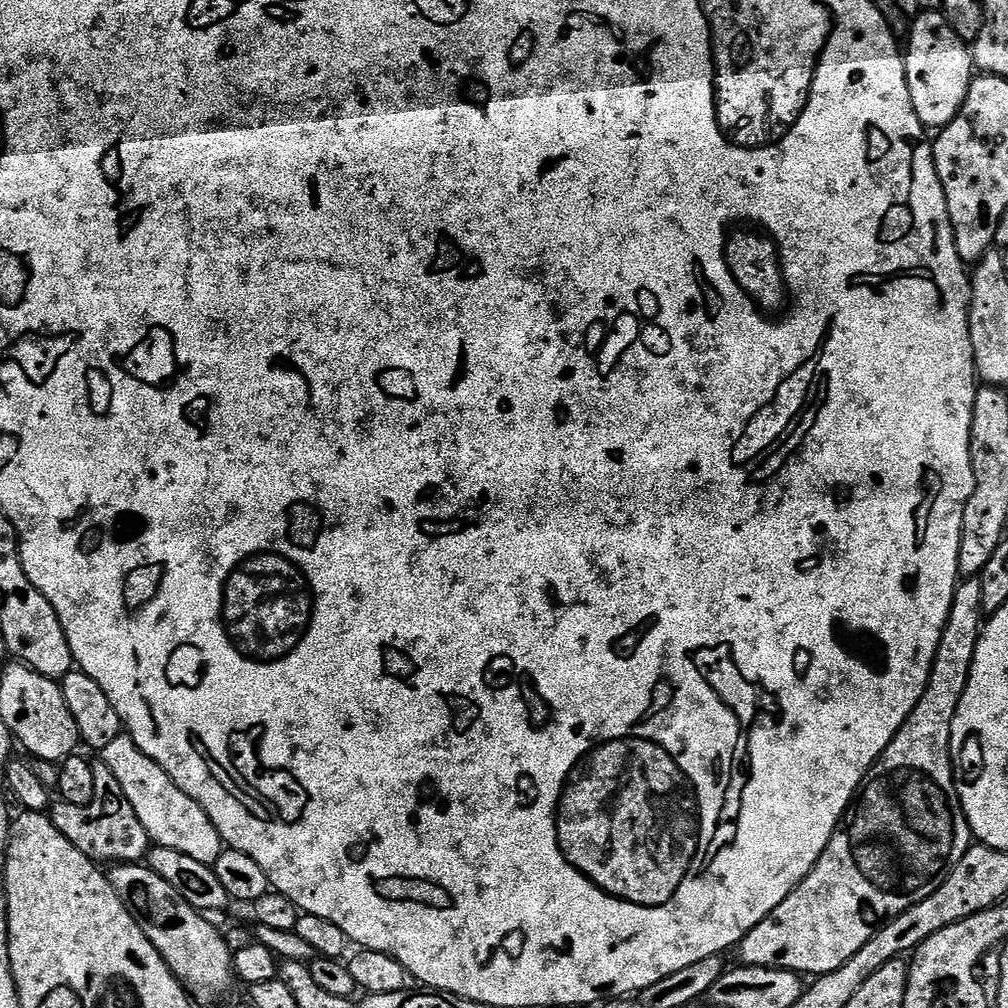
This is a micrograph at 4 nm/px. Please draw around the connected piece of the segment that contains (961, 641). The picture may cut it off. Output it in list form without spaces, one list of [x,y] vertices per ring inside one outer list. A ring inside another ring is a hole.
[[[965,579],[957,587],[952,599],[950,614],[940,639],[940,645],[936,651],[934,666],[930,670],[928,685],[918,702],[918,706],[914,706],[910,718],[906,718],[906,722],[900,727],[898,734],[890,742],[890,746],[886,746],[883,754],[876,759],[876,765],[865,776],[864,783],[861,784],[859,792],[854,797],[854,803],[851,805],[850,810],[844,813],[843,820],[840,821],[835,834],[830,838],[826,850],[810,870],[810,874],[757,928],[744,935],[743,940],[738,945],[738,953],[740,952],[739,963],[741,965],[749,968],[781,968],[782,970],[799,972],[805,977],[812,976],[811,978],[819,978],[830,974],[834,970],[838,970],[838,966],[842,966],[850,958],[854,958],[854,954],[858,954],[858,950],[862,950],[862,946],[866,946],[866,942],[870,942],[870,938],[874,938],[876,931],[883,928],[892,917],[901,916],[906,910],[910,910],[910,906],[918,906],[918,902],[930,898],[930,894],[934,894],[934,890],[938,890],[942,886],[942,882],[946,882],[946,878],[950,878],[954,866],[958,866],[958,862],[962,862],[962,858],[974,843],[974,837],[956,793],[956,779],[952,773],[952,727],[954,726],[954,714],[958,710],[958,702],[962,702],[962,694],[966,690],[966,682],[970,678],[970,670],[974,662],[974,650],[978,646],[980,630],[985,620],[986,613],[982,602],[982,586],[979,579]]]

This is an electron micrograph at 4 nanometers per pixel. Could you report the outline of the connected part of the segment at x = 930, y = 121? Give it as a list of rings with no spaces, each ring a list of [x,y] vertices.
[[[943,11],[921,12],[911,21],[910,31],[906,37],[906,51],[903,53],[904,69],[910,86],[910,102],[914,102],[914,110],[924,124],[925,129],[939,130],[945,128],[949,122],[962,110],[968,97],[968,91],[974,79],[974,65],[972,50],[964,43],[958,34],[954,34],[954,26],[946,22]]]

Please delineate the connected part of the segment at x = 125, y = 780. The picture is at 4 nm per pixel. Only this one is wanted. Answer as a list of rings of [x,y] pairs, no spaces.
[[[121,734],[114,738],[110,746],[103,748],[102,762],[110,766],[114,778],[118,778],[122,794],[130,802],[130,806],[134,806],[134,814],[138,814],[138,822],[146,826],[146,834],[153,845],[190,854],[194,862],[215,865],[226,845],[221,840],[214,822],[210,822],[210,818],[202,810],[202,806],[194,802],[194,798],[178,790],[170,774],[166,774],[166,770],[158,766],[158,762],[138,750],[131,736]]]

